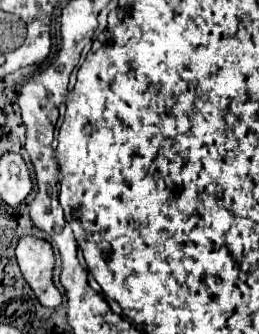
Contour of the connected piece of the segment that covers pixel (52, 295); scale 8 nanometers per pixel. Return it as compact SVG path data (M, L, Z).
M24 237L16 247L18 267L22 277L32 287L36 299L44 307L58 307L62 303L62 293L56 289L52 275L54 275L54 251L52 245L44 239Z

